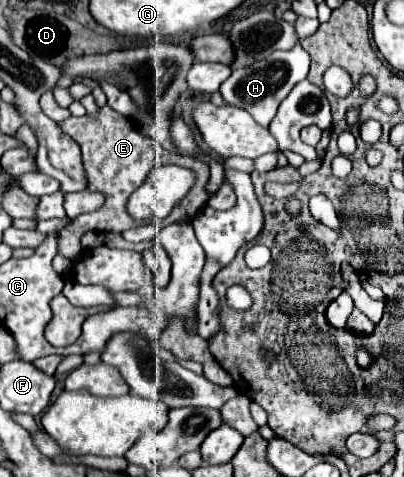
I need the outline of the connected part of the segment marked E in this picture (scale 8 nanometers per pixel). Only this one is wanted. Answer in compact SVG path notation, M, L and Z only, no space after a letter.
M109 106L99 108L99 112L95 116L69 118L69 120L61 122L59 126L63 128L63 132L67 132L71 138L75 138L75 142L81 146L83 168L87 174L87 190L105 194L105 204L97 212L77 216L73 220L73 224L61 232L59 254L67 256L67 258L75 258L81 252L79 240L85 232L89 232L89 230L93 230L93 232L125 232L129 228L139 226L139 222L135 222L127 214L127 208L125 208L127 198L131 196L133 190L137 190L147 180L147 174L155 166L153 160L157 158L157 154L159 154L159 164L171 164L171 162L175 162L175 158L171 154L163 152L161 146L155 144L155 140L145 138L141 132L137 132L135 124L129 118L121 116L119 112L115 112Z

